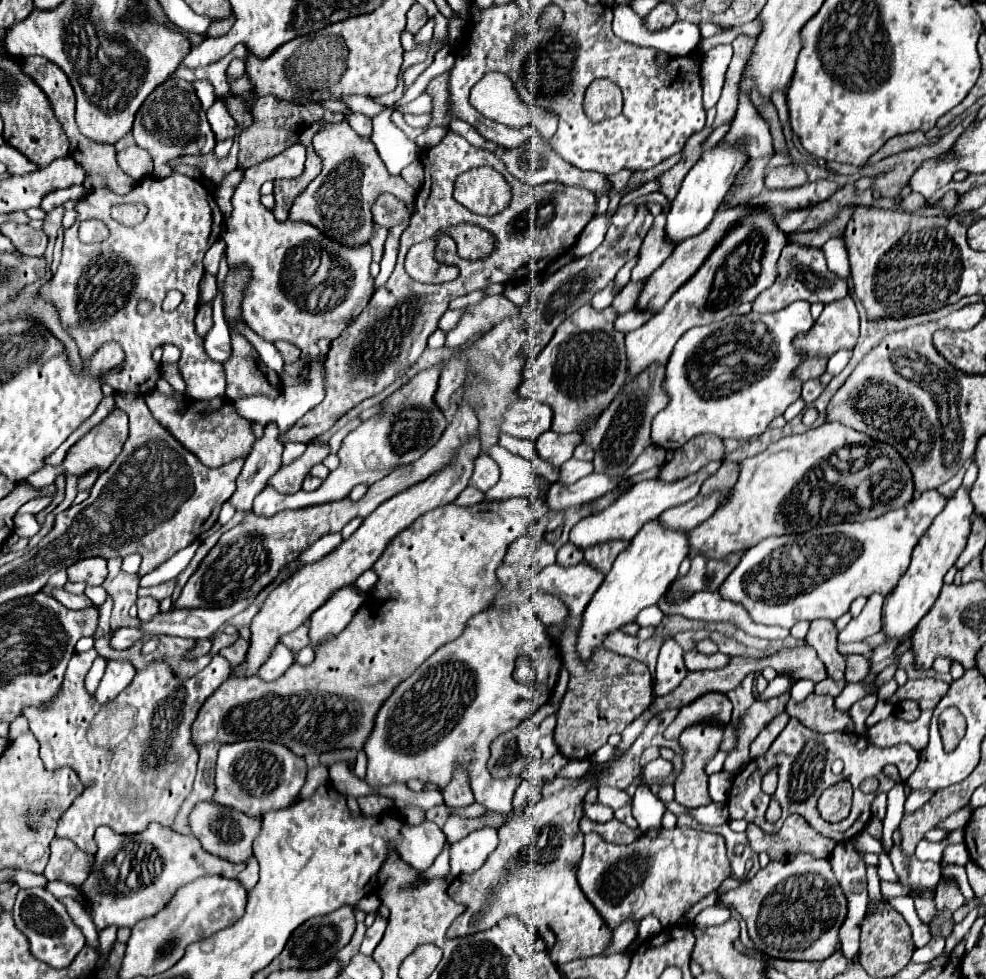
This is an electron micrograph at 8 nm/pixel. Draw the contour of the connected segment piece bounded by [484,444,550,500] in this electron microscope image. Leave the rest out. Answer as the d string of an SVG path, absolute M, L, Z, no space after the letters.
M498 444L490 446L488 452L490 456L494 456L494 460L498 460L498 466L502 468L502 478L484 494L486 500L506 500L514 496L538 500L540 494L550 488L550 482L534 472L530 460L526 462L524 458L506 452Z

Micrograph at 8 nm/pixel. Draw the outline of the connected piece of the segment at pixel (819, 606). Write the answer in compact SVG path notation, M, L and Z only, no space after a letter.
M926 490L918 498L910 500L906 506L898 510L888 510L878 518L820 526L802 534L772 536L770 540L764 540L762 544L756 544L754 548L748 548L744 552L734 572L724 580L720 594L726 600L740 602L756 624L766 624L766 626L776 624L782 628L792 628L800 620L810 620L810 622L816 618L836 620L844 612L848 612L850 604L858 596L868 598L874 592L886 596L888 592L894 590L894 586L902 578L902 568L906 568L910 562L912 546L920 542L920 538L926 534L934 518L944 510L946 502L948 500L938 490Z

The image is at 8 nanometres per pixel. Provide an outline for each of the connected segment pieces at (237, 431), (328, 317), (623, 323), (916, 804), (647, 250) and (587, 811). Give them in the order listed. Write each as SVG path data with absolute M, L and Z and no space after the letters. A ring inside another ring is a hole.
M150 392L146 394L146 404L150 408L150 412L154 414L156 420L160 420L160 424L164 424L166 428L170 428L170 432L190 450L198 456L198 460L202 460L202 464L216 468L222 466L230 460L236 460L240 456L248 456L252 444L256 442L256 438L252 436L250 430L250 422L240 418L232 406L232 402L228 398L218 398L218 400L210 400L210 402L190 402L190 400L176 400L176 398L164 398L160 396L160 392ZM182 406L186 408L184 414L178 414L176 408Z
M302 144L290 146L282 154L274 156L268 162L262 162L258 166L252 166L244 170L244 176L240 184L236 186L232 194L232 214L224 222L222 238L228 244L226 246L226 260L230 268L240 268L248 266L250 268L250 280L244 288L244 298L242 298L242 318L246 324L260 334L268 342L280 342L288 340L296 344L302 350L302 358L314 360L318 356L318 338L328 338L332 340L362 312L362 308L368 304L372 292L374 292L374 278L370 276L370 244L360 244L360 246L346 246L334 238L328 238L324 232L320 232L316 226L308 222L278 222L270 210L266 210L260 202L260 186L266 180L272 178L298 178L304 172L304 162L306 162L306 148Z
M626 312L626 314L620 314L616 320L614 320L614 328L618 330L618 332L630 332L630 330L634 330L634 328L638 328L638 326L642 326L646 320L648 320L650 316L642 316L642 312Z
M916 790L916 792L912 792L910 796L908 796L908 800L906 800L906 804L904 804L904 814L910 814L910 812L916 812L926 800L930 800L930 796L932 796L932 792L920 792L920 790Z
M652 192L646 196L646 200L652 200L652 202L658 202L662 206L662 212L660 216L654 218L654 224L650 228L650 232L646 234L642 246L640 246L640 252L636 256L636 266L632 268L632 282L640 282L644 278L648 278L668 256L670 252L674 250L672 244L666 244L662 240L664 236L664 224L666 224L666 216L668 216L668 210L672 206L672 202L662 194L662 192Z
M582 802L582 810L584 810L584 816L594 820L594 822L608 822L610 818L614 818L614 812L604 806L604 804L588 804L588 802Z

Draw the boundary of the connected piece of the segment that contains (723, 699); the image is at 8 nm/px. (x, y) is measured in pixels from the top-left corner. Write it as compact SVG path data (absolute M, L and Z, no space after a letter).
M722 692L702 694L694 702L680 708L676 720L664 730L664 736L666 738L678 738L682 728L686 728L688 724L694 724L698 720L718 718L718 720L728 724L730 722L730 712L732 712L732 704L730 704L726 694L722 694Z

